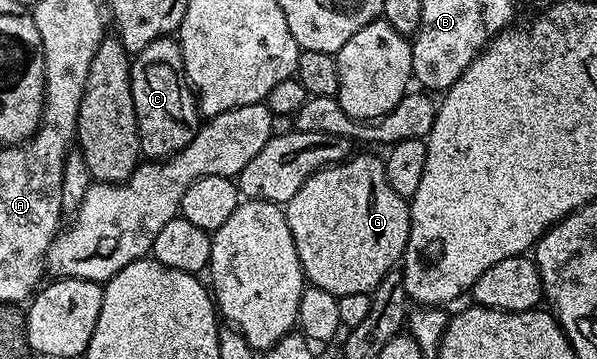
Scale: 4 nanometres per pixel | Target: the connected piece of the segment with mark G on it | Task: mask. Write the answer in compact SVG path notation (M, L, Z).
M368 153L349 156L337 165L319 169L302 187L298 195L286 206L290 235L294 235L294 247L298 247L298 259L304 268L304 276L322 291L330 291L335 297L371 293L387 273L401 264L404 248L410 235L409 202L390 187L386 179L384 162Z

